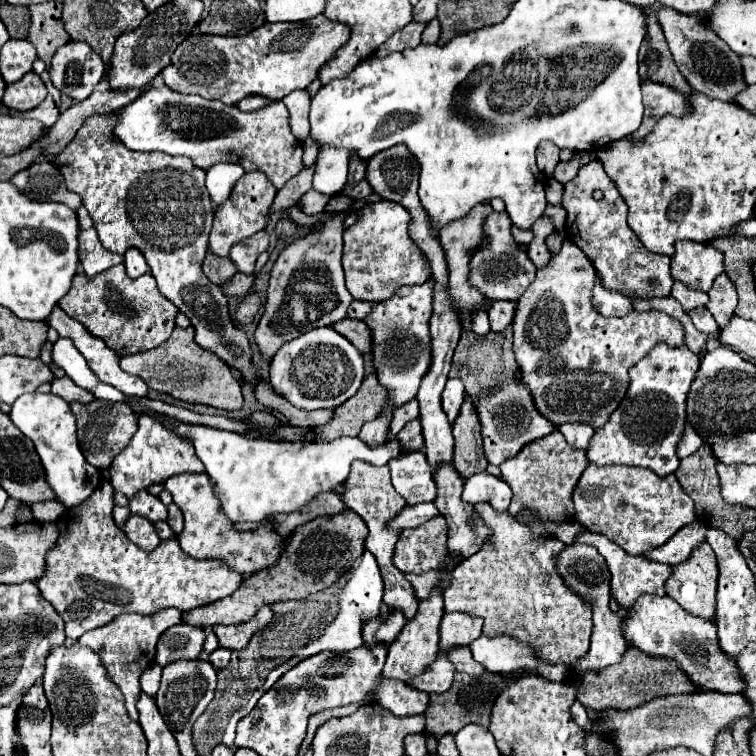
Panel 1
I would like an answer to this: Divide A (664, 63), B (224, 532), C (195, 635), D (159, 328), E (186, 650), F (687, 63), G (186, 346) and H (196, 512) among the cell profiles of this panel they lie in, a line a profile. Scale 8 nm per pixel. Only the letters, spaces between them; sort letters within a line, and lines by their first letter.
A
B H
C E
D
F
G

